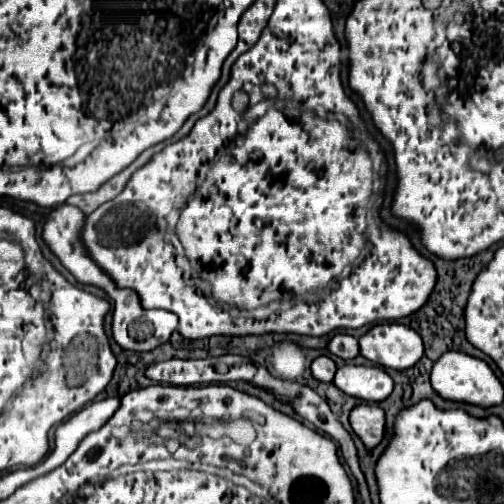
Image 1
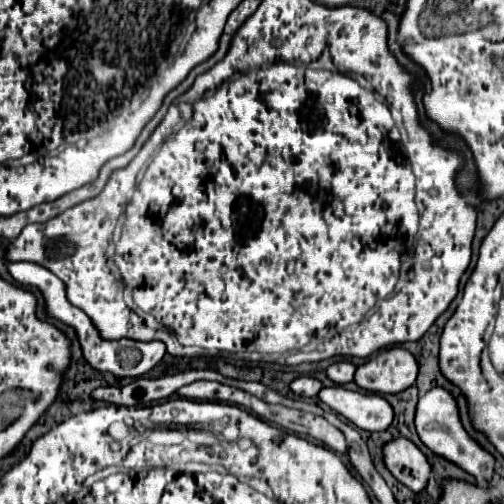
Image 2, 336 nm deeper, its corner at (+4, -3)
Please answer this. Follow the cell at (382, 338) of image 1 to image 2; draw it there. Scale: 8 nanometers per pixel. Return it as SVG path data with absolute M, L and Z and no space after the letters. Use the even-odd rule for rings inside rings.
M402 346L380 350L356 368L354 382L376 394L398 394L416 382L418 362Z

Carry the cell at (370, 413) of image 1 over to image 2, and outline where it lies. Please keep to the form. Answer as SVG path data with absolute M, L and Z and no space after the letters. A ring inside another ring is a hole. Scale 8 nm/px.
M392 438L382 448L384 464L392 476L414 492L422 492L428 480L430 464L422 450L408 438Z

